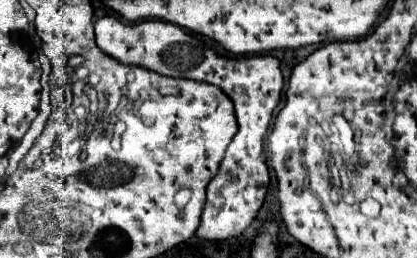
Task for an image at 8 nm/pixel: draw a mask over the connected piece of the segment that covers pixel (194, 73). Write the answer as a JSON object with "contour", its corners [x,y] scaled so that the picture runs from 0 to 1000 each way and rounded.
{"contour":[[[242,66],[228,89],[228,151],[233,182],[266,221],[276,221],[295,252],[333,252],[343,267],[357,267],[381,291],[400,298],[439,298],[439,306],[463,306],[463,314],[492,314],[516,337],[525,337],[564,407],[564,446],[568,446],[568,484],[573,508],[549,554],[540,609],[525,640],[525,671],[506,694],[496,717],[496,771],[487,795],[487,833],[482,833],[482,872],[472,888],[472,919],[487,934],[544,934],[559,919],[573,919],[602,857],[616,841],[635,756],[645,725],[645,655],[635,632],[635,593],[631,593],[631,531],[655,465],[655,422],[669,407],[674,384],[674,345],[679,345],[679,291],[669,267],[669,236],[650,213],[616,213],[616,221],[540,221],[525,213],[506,174],[487,159],[487,143],[472,143],[463,128],[439,120],[424,97],[405,97],[391,81],[338,81],[329,97],[295,97],[276,66]]]}

